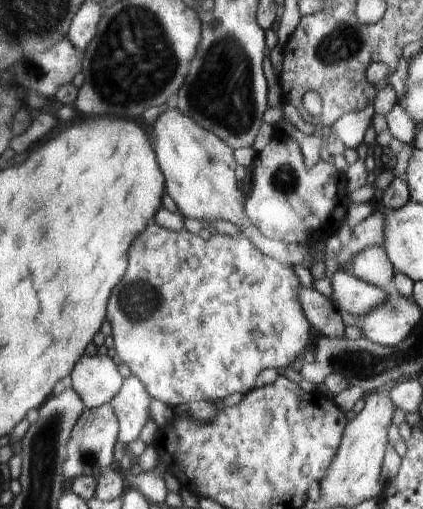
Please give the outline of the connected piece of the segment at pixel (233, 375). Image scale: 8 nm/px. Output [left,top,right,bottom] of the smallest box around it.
[109,223,312,409]

